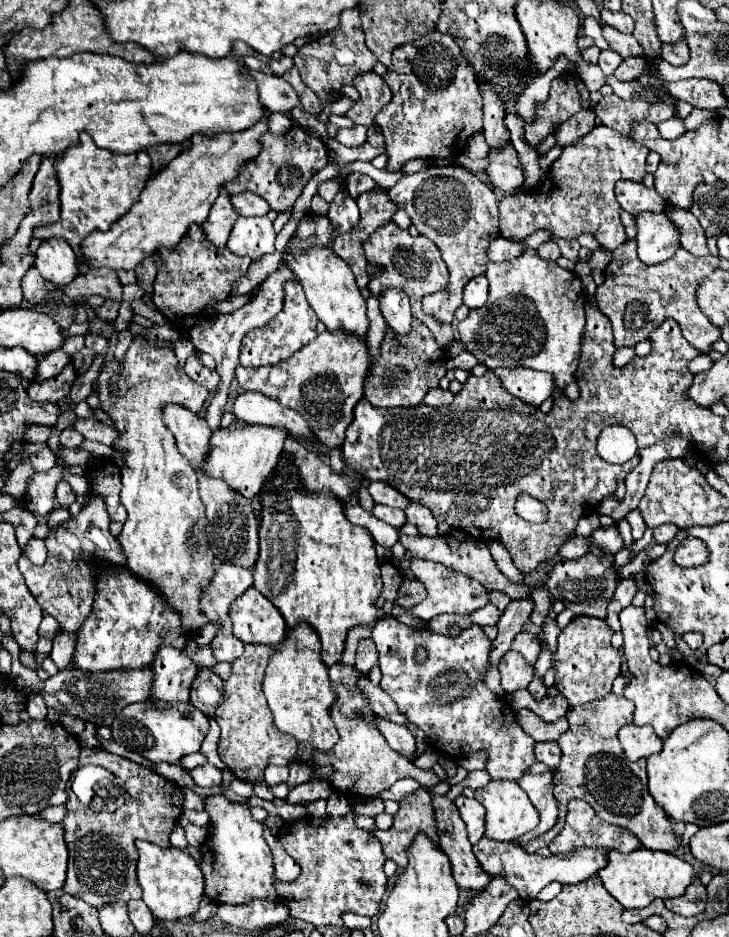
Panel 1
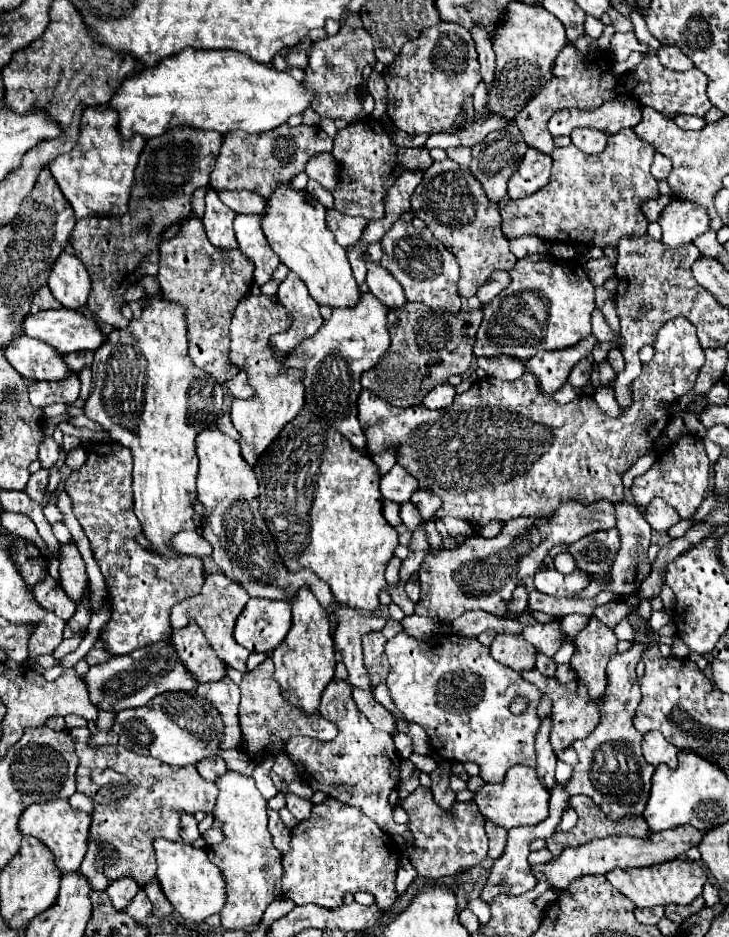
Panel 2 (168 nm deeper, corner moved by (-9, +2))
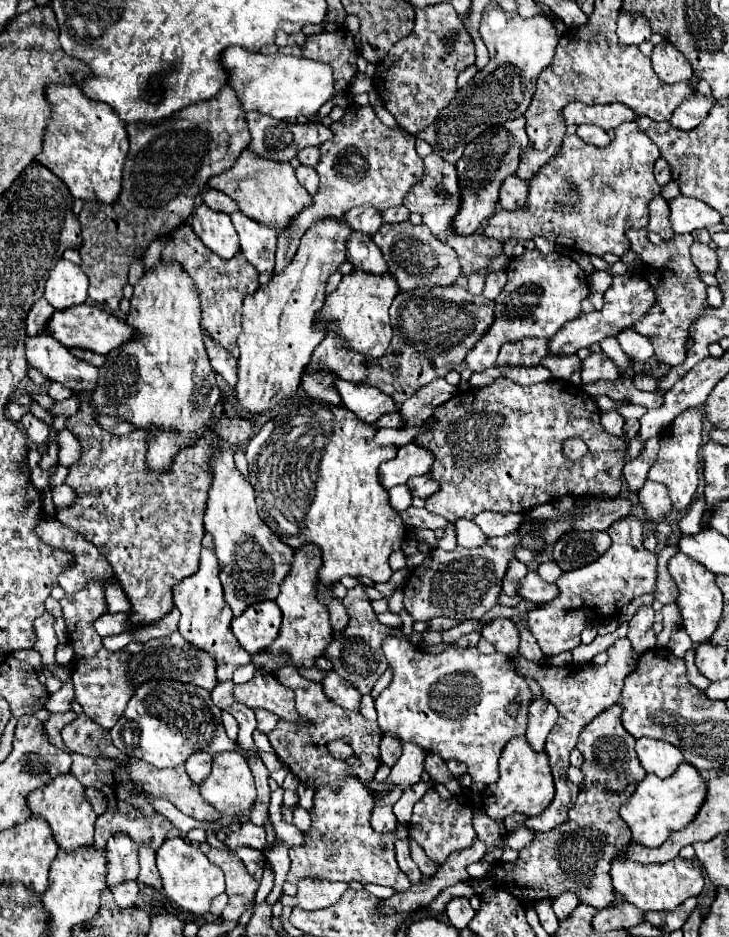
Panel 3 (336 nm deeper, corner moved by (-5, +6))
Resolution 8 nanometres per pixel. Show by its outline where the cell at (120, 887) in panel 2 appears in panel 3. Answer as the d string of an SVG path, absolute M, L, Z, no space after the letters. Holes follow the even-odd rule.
M112 835L106 845L108 885L134 881L138 877L138 845L128 835Z

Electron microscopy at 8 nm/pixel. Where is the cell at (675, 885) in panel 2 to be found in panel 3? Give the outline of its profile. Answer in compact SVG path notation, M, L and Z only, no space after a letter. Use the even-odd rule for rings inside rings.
M680 857L660 865L642 865L638 861L614 859L610 875L614 889L624 895L628 903L636 905L642 911L674 911L688 897L698 897L704 887L704 875L700 865L696 861L682 861Z

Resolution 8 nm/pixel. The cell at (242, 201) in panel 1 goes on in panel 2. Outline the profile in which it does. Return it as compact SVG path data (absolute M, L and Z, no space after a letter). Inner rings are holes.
M220 191L218 195L222 203L226 203L236 213L262 213L268 203L252 191Z

